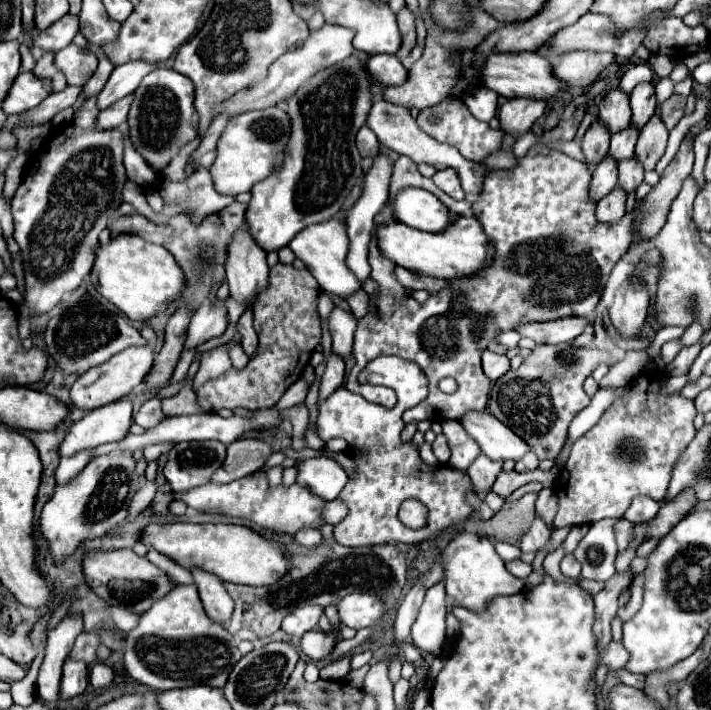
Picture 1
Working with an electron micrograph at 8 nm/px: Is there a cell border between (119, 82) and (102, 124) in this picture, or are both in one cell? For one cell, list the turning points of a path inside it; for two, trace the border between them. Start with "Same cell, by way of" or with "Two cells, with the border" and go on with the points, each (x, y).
Two cells, with the border (101, 110), (107, 109), (108, 107), (110, 107), (110, 105), (113, 105), (114, 103), (121, 101), (124, 97), (133, 94)

